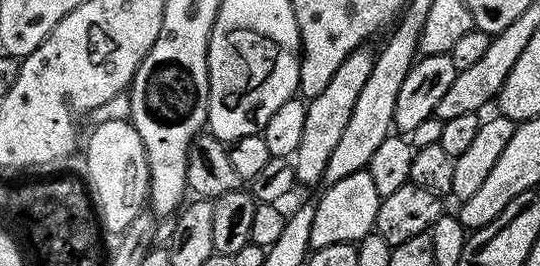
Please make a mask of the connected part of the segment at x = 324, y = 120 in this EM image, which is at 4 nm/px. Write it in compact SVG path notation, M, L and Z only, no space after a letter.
M363 48L352 52L340 68L332 75L332 80L328 80L328 85L320 96L309 99L306 102L306 115L304 116L304 136L300 136L300 148L292 156L294 171L301 185L317 187L324 176L324 168L331 159L332 152L336 149L336 144L340 141L340 136L344 133L344 128L351 119L352 108L359 99L360 92L363 91L364 84L367 83L368 76L372 73L375 60L375 51L370 48Z

